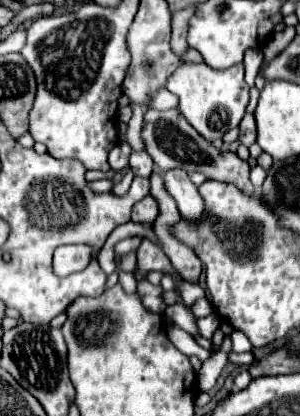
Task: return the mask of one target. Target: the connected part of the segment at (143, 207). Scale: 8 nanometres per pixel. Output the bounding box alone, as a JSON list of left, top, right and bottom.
[131,195,159,223]

